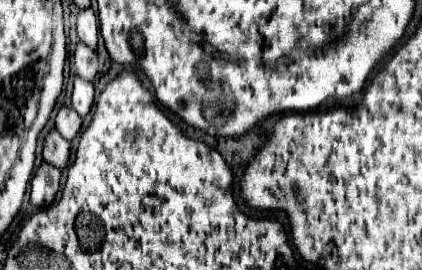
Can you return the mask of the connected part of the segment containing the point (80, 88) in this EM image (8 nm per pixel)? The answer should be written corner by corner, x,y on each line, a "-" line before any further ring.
76,76
74,78
74,90
72,90
72,108
80,114
86,116
92,108
92,100
94,100
94,86
92,82

